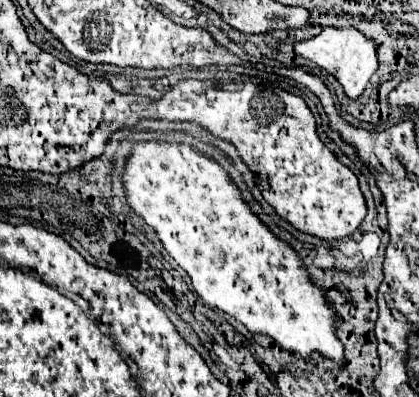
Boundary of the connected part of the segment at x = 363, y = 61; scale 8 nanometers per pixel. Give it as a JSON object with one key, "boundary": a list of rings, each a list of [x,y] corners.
{"boundary":[[[324,28],[318,36],[294,44],[294,52],[332,74],[342,84],[348,98],[358,98],[378,68],[378,56],[372,40],[368,40],[356,28]]]}

